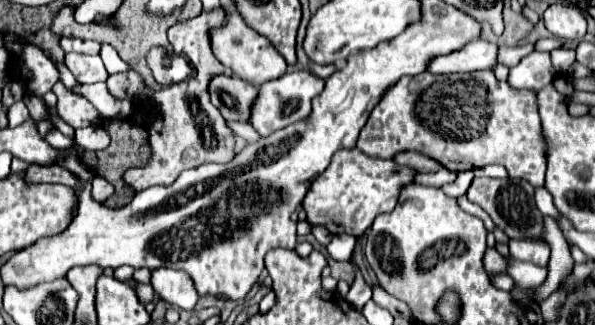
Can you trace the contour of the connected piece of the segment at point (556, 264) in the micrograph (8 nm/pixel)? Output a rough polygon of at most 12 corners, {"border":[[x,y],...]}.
{"border":[[544,216],[544,240],[552,248],[548,278],[536,288],[538,302],[564,282],[574,266],[568,242]]}

